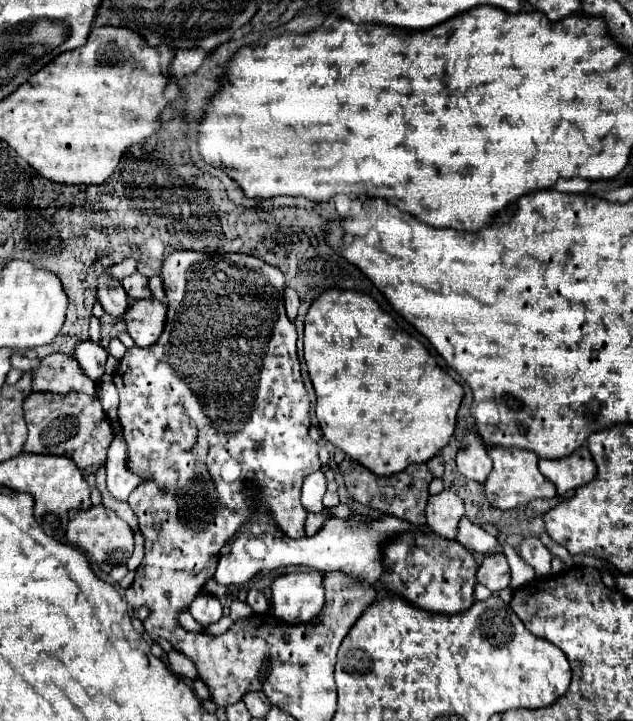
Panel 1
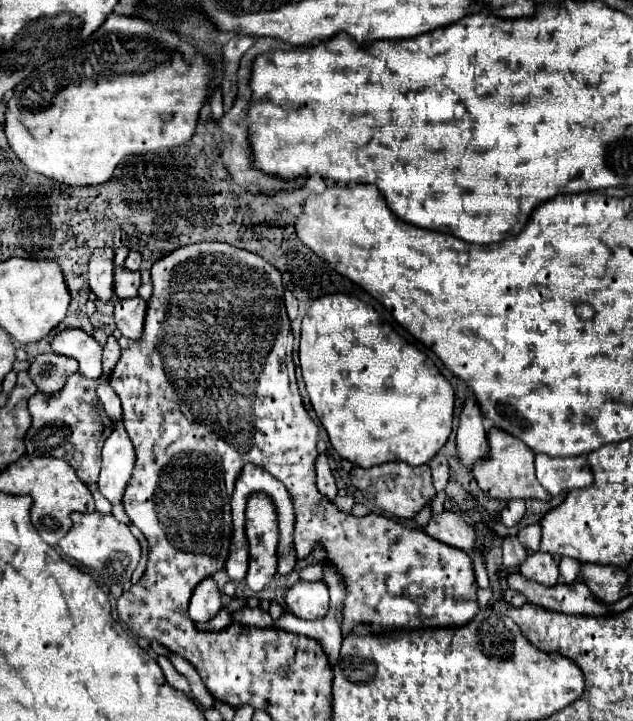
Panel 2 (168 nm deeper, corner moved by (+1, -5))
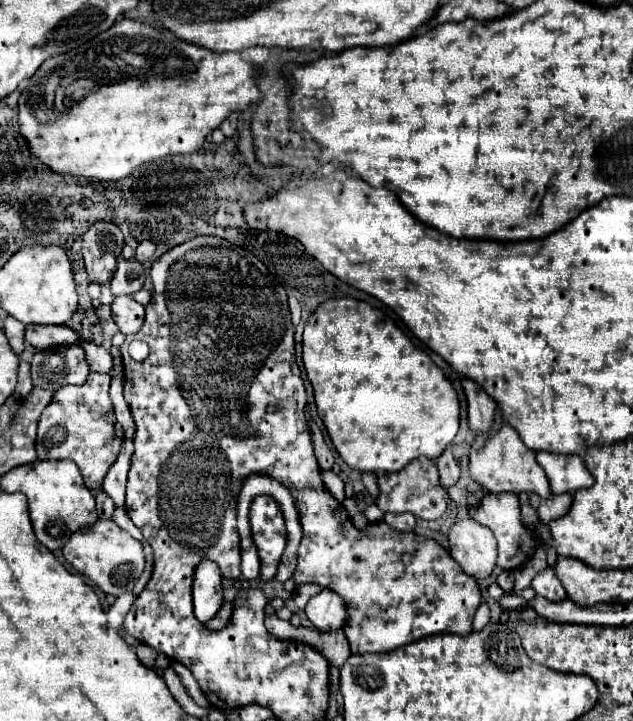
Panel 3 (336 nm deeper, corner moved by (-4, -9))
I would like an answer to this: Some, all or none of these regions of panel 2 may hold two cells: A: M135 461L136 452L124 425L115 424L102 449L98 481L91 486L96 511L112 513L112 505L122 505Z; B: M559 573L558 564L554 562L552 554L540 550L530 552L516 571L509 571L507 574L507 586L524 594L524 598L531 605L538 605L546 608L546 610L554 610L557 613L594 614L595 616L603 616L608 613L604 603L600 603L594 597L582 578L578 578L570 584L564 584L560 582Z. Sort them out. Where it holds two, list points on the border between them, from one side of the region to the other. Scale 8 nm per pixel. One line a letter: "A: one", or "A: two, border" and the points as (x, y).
A: two, border (95, 485), (102, 495), (111, 505)
B: two, border (516, 570), (529, 579), (533, 579), (543, 585), (552, 585), (560, 582)

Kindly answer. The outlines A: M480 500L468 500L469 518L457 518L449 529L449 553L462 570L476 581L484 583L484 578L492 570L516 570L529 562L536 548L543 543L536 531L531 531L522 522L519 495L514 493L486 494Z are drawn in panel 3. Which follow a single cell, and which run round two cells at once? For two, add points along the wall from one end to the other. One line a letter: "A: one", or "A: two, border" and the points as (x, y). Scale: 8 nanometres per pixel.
A: two, border (469, 518), (484, 525), (493, 534), (496, 542), (497, 567)

